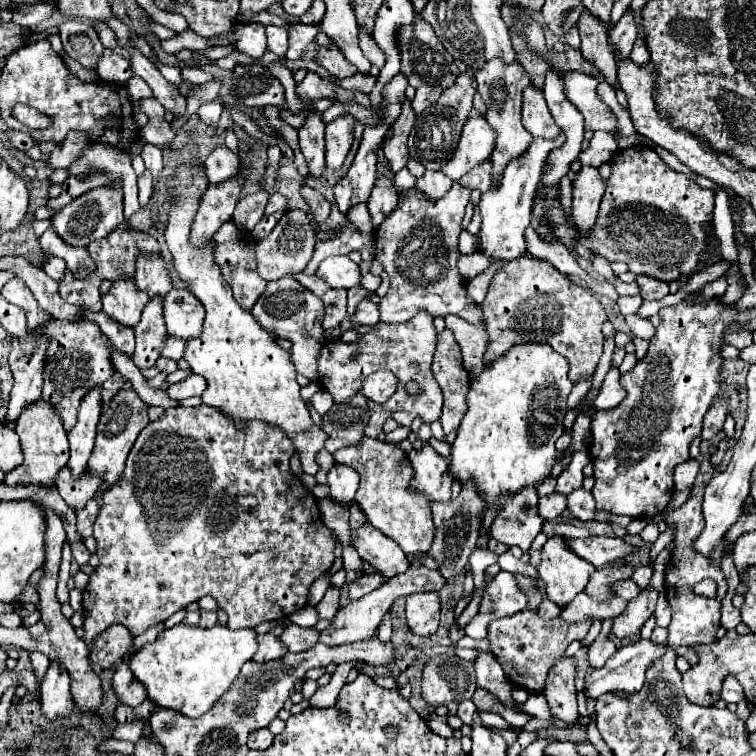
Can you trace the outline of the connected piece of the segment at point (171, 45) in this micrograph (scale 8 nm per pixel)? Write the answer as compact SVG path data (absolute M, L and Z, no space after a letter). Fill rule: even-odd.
M186 29L186 31L178 33L174 39L162 41L160 47L166 53L178 53L182 49L190 49L190 51L194 51L194 49L206 49L208 47L208 41L204 37L200 37L200 35L196 35L194 31Z

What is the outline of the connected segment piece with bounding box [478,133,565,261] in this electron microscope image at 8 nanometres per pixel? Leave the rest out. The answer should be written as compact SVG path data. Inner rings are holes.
M561 133L556 139L540 139L534 137L530 147L516 159L512 159L506 169L502 171L502 177L492 185L486 193L482 193L482 199L478 203L478 211L482 217L482 229L480 229L480 249L488 257L494 259L516 259L526 251L524 241L524 229L530 225L530 211L532 201L536 195L536 189L542 179L542 169L548 159L550 149L561 147L565 142L565 135Z

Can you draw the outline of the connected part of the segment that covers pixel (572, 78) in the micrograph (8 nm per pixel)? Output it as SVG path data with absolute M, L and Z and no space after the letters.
M570 71L570 73L562 73L564 77L564 85L566 85L566 97L580 109L580 113L584 115L584 127L588 131L608 131L614 139L616 145L622 147L634 147L640 143L640 135L620 135L618 133L618 119L616 115L610 111L610 107L606 103L602 103L596 95L596 85L598 81L590 75L578 73L578 71Z

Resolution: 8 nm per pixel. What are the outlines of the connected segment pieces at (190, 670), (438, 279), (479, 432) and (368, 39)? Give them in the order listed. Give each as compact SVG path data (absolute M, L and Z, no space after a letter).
M174 625L172 629L164 629L154 643L144 645L132 659L130 659L130 671L138 681L146 685L148 699L154 701L160 707L174 709L184 713L186 717L200 717L206 711L212 709L212 705L232 687L232 683L238 679L240 669L246 661L254 657L258 651L254 629L230 629L228 625L214 625L214 627L198 627L198 625Z
M454 182L450 191L437 201L428 199L416 187L400 193L396 209L376 231L376 259L390 275L390 289L380 299L380 321L406 323L424 309L432 317L452 313L474 325L484 323L482 307L468 301L466 283L458 271L458 235L462 231L468 201L470 189L458 182Z
M520 343L520 345L514 345L510 347L502 357L494 359L490 365L486 365L486 369L482 369L474 379L472 379L472 385L470 385L470 391L468 391L468 397L466 397L466 405L468 405L468 411L464 413L462 417L462 423L458 427L458 435L456 435L456 441L452 443L452 455L450 455L450 475L460 479L460 481L466 481L470 477L476 479L476 487L484 491L486 495L486 501L490 501L490 493L504 493L504 485L534 485L538 481L544 481L546 477L550 477L550 471L554 467L554 461L556 461L556 447L554 447L554 441L564 433L564 425L562 425L562 419L566 415L566 399L572 391L572 381L568 379L568 371L570 371L570 363L566 361L566 357L562 357L560 353L552 351L550 345L546 343Z
M358 27L358 31L360 31L360 33L358 33L358 37L360 37L360 49L364 51L364 55L368 57L370 63L374 63L378 69L382 69L386 57L384 57L384 53L382 53L380 45L378 45L378 43L374 41L374 37L368 35L362 27Z

